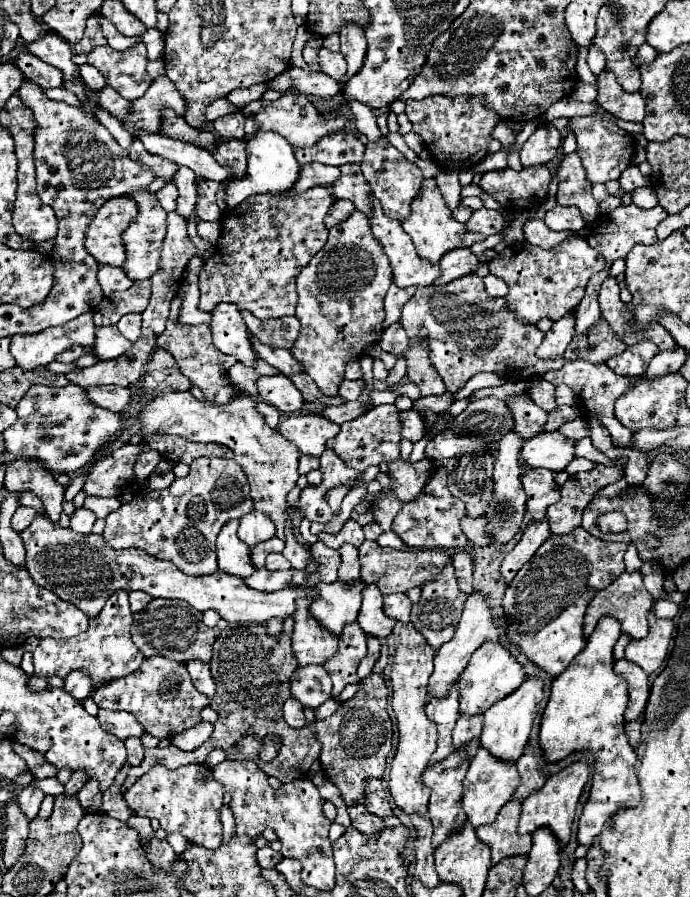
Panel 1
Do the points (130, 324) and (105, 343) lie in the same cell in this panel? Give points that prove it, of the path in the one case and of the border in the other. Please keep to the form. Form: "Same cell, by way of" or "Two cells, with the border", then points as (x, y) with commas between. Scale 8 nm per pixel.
Two cells, with the border (116, 325), (118, 327), (118, 330), (126, 338), (128, 338), (130, 342), (133, 343)

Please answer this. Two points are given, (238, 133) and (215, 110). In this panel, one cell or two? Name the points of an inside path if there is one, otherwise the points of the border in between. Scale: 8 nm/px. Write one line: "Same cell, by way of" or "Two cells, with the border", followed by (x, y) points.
Two cells, with the border (212, 122), (214, 122), (214, 120), (217, 120), (218, 118), (226, 117), (228, 114), (235, 114), (242, 111)

